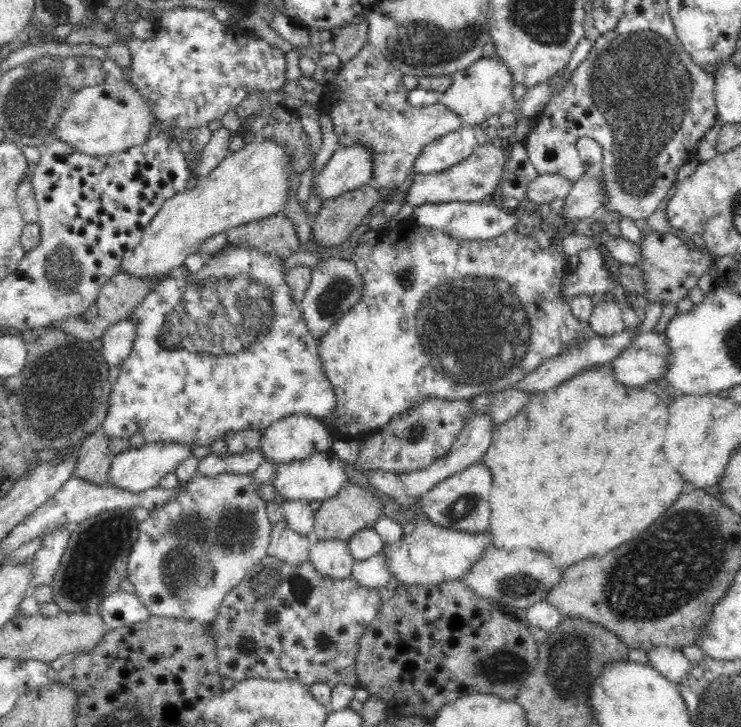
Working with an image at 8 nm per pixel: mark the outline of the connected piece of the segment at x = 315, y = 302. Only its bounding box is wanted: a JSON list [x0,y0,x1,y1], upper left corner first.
[301,257,364,341]

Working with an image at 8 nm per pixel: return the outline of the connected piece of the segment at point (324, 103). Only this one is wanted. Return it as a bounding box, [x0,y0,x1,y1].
[317,42,463,189]

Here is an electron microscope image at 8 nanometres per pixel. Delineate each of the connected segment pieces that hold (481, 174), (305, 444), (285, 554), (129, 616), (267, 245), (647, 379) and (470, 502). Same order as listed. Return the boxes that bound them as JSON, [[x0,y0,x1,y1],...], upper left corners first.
[[404,142,506,207],[261,414,334,465],[267,517,314,566],[99,590,151,633],[226,211,301,259],[612,330,670,389],[421,460,492,534]]

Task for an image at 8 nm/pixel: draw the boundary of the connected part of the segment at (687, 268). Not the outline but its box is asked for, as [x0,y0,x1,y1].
[638,230,716,304]

